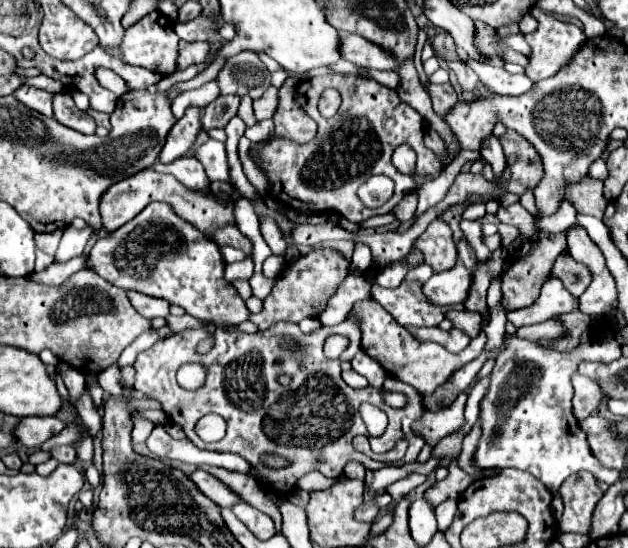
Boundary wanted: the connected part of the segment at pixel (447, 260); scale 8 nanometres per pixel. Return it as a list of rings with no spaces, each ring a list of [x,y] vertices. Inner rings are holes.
[[[434,219],[428,229],[416,239],[414,249],[424,255],[424,263],[434,269],[434,273],[452,269],[456,263],[456,245],[452,241],[452,231],[442,219]]]

